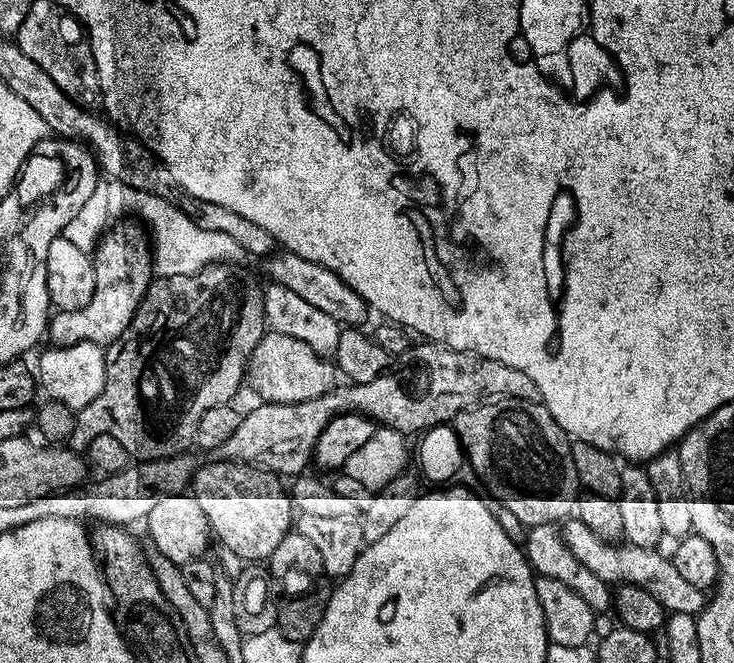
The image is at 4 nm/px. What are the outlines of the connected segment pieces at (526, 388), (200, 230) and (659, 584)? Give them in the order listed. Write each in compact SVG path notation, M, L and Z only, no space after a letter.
M420 342L412 356L413 360L396 373L376 376L365 384L348 382L345 388L337 386L306 402L257 403L257 408L241 415L238 430L234 430L230 442L218 449L219 455L226 460L258 462L259 467L292 478L303 473L308 463L313 463L318 434L322 434L328 421L343 412L362 412L385 428L396 428L405 434L423 434L434 426L455 421L459 412L497 398L533 402L541 399L538 382L534 382L530 374L506 366L506 362L491 360L476 352L459 352L435 342Z
M123 186L111 193L111 211L133 208L141 221L148 220L150 240L154 245L154 272L156 276L194 275L209 265L245 259L245 250L230 234L219 228L204 228L189 216L183 207L175 208L171 199L155 196L152 192L138 192Z
M578 518L569 519L566 527L568 527L568 532L566 528L563 538L570 546L572 553L586 567L594 570L594 574L598 574L598 578L605 580L609 586L616 586L621 582L642 586L650 594L654 594L654 598L658 598L658 602L662 602L669 613L690 612L696 614L704 608L705 593L699 588L690 586L690 582L686 582L686 578L682 578L682 574L678 574L671 558L667 555L659 556L656 548L631 546L619 548L621 546L619 543L598 538L598 534L594 534L594 530L590 530L590 526L586 526L586 522L582 522Z

